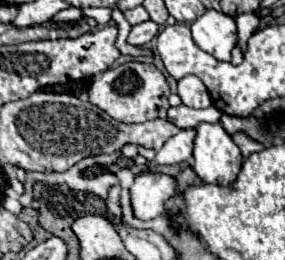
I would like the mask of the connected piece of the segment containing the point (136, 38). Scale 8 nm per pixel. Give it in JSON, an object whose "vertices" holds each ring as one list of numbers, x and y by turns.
{"vertices":[[146,21,146,23,140,23,140,25,134,25,130,35,128,35,128,43,130,45,136,45,136,47,142,47,146,45,154,35,158,33,158,25,154,21]]}

